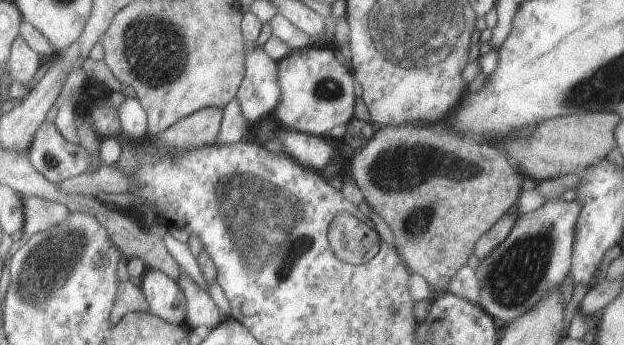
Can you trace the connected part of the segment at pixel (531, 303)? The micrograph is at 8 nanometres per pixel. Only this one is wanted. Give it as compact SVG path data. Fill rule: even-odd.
M577 198L574 201L547 199L538 209L519 216L508 237L480 260L475 270L480 281L478 304L486 313L508 324L528 313L554 287L561 285L571 270L574 229L580 211L582 203Z

